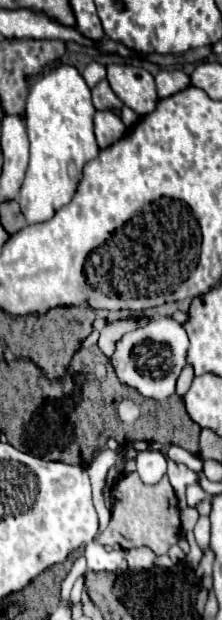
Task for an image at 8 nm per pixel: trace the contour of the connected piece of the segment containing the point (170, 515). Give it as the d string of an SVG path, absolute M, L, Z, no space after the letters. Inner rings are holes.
M136 473L124 475L114 485L112 497L114 497L112 519L110 519L110 525L98 537L100 545L120 543L122 549L150 545L156 553L162 555L162 553L168 553L168 549L178 541L178 533L180 533L180 523L176 523L178 499L176 499L174 489L166 475L156 485L144 485ZM170 499L176 501L176 503L172 503L172 507L168 507Z

